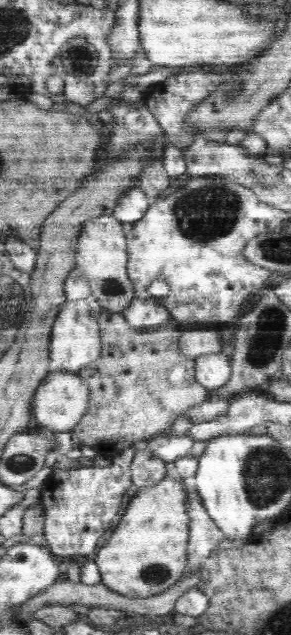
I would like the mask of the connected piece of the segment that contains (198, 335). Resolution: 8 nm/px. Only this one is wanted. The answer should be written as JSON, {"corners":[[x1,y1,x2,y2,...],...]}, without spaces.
{"corners":[[194,327,181,332,178,347,185,356,190,358,216,354,227,349,225,342,220,337,220,333,214,329]]}

